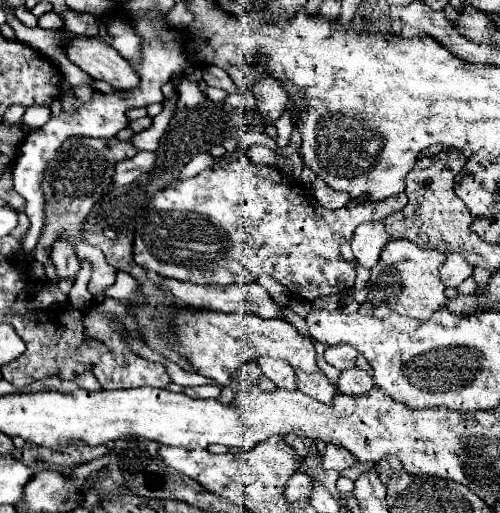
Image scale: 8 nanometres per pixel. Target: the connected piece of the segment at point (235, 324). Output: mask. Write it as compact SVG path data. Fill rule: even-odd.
M192 308L180 310L178 314L178 340L170 340L172 348L178 350L182 356L186 356L196 372L200 372L202 376L214 378L220 386L228 386L232 382L232 376L236 374L236 370L240 370L240 366L246 360L258 360L260 356L270 356L270 358L280 358L284 362L288 362L292 368L296 370L304 370L304 372L320 372L318 364L316 364L316 348L314 342L306 336L302 336L290 322L286 322L284 318L260 318L258 314L252 312L238 312L238 314L222 314L222 312L212 312L212 310L198 310L192 312Z

